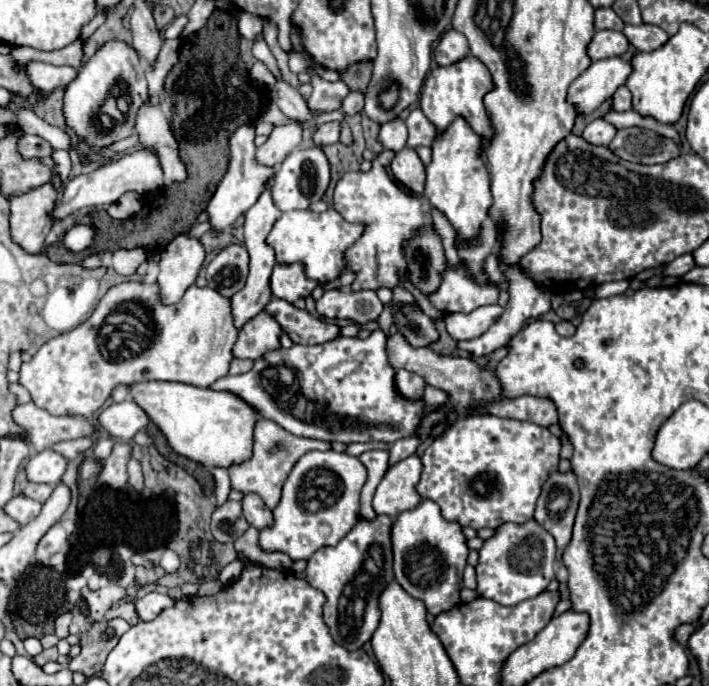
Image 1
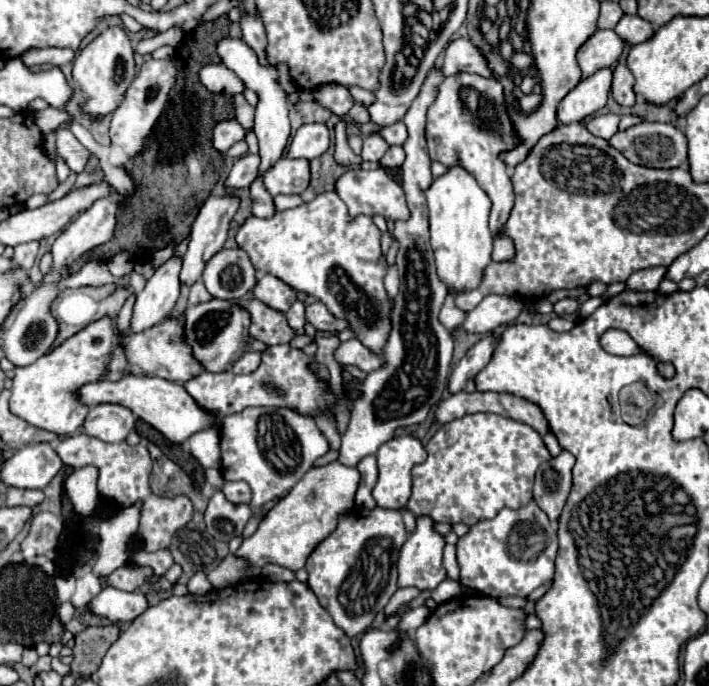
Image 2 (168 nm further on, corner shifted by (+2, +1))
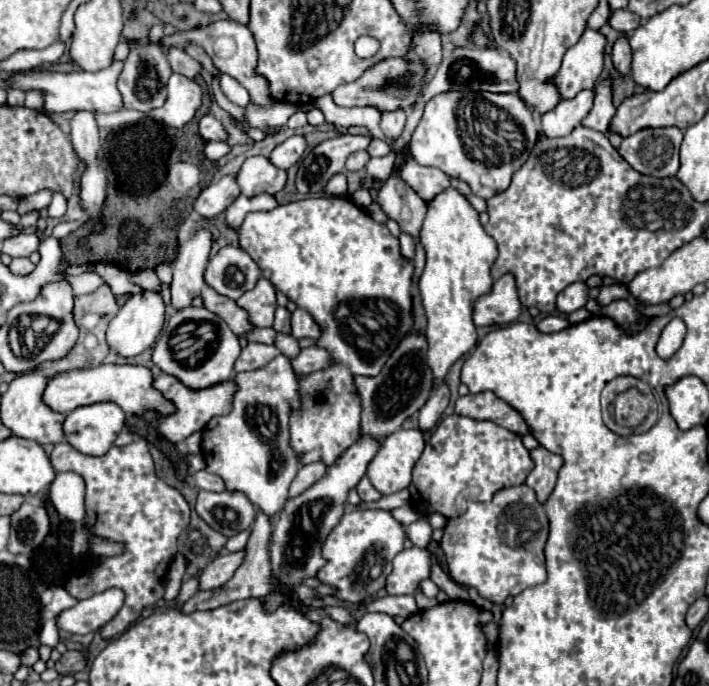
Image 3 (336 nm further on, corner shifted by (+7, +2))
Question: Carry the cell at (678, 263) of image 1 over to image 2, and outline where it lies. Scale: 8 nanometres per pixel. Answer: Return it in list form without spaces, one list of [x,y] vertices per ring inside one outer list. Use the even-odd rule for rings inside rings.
[[[653,267],[649,271],[635,271],[627,281],[625,289],[629,291],[655,291],[665,277],[667,267]]]

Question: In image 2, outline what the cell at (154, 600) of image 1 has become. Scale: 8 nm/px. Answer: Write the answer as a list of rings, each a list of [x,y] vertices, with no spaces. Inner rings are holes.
[[[105,587],[101,589],[97,597],[89,601],[87,611],[111,623],[125,623],[125,621],[133,621],[147,607],[149,605],[143,593],[137,593],[137,591],[129,593],[129,591],[121,591],[115,587]]]

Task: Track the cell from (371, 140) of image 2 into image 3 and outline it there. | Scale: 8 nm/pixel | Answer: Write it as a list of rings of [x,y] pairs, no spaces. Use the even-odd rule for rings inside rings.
[[[358,150],[356,154],[350,154],[346,160],[346,170],[362,170],[370,160],[370,154],[366,150]]]

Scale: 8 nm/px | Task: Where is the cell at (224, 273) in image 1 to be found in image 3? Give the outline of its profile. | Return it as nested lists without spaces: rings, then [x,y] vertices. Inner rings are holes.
[[[224,246],[210,258],[204,280],[218,294],[238,300],[244,292],[252,290],[260,278],[260,270],[250,254],[242,248]]]

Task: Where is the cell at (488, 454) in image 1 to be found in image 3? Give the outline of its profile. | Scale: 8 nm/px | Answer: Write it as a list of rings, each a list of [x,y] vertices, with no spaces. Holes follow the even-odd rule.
[[[460,414],[446,416],[430,434],[426,448],[412,468],[412,482],[408,486],[410,504],[424,512],[438,512],[444,518],[456,518],[464,512],[466,502],[488,502],[496,492],[512,486],[524,484],[528,472],[532,470],[530,450],[522,444],[518,434],[496,426],[496,422],[476,422],[474,418],[464,418]]]

